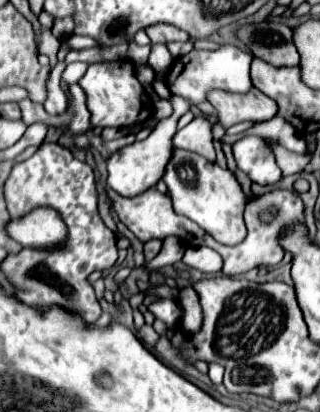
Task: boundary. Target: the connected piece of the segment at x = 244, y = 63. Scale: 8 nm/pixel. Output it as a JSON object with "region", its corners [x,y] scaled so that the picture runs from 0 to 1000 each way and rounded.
{"region":[[[697,109],[678,124],[616,124],[572,133],[553,143],[547,158],[534,158],[522,177],[522,211],[541,231],[584,240],[603,260],[647,245],[647,226],[666,216],[697,216],[722,226],[772,226],[791,201],[778,192],[778,158],[791,148],[791,133],[772,124],[734,114],[734,109]]]}

